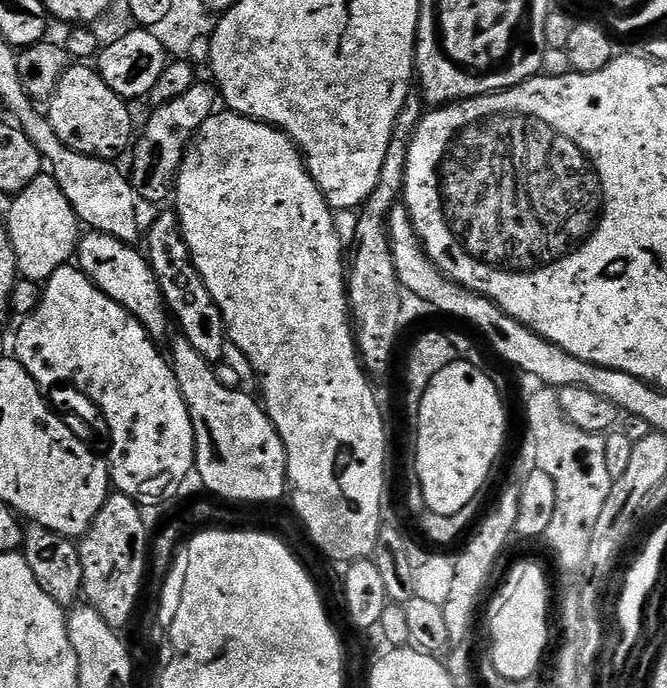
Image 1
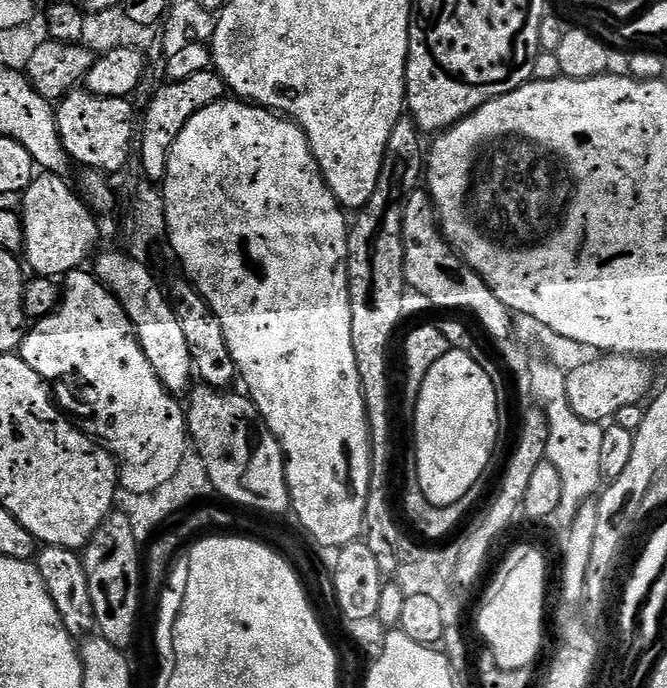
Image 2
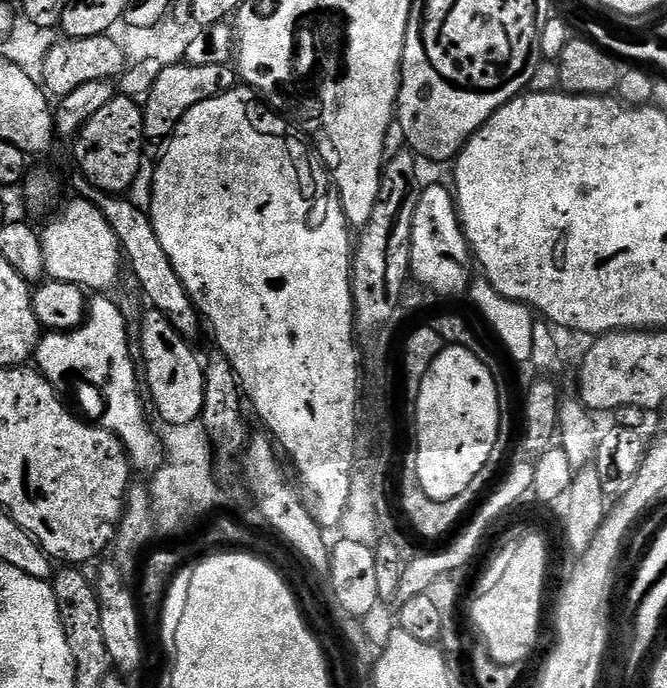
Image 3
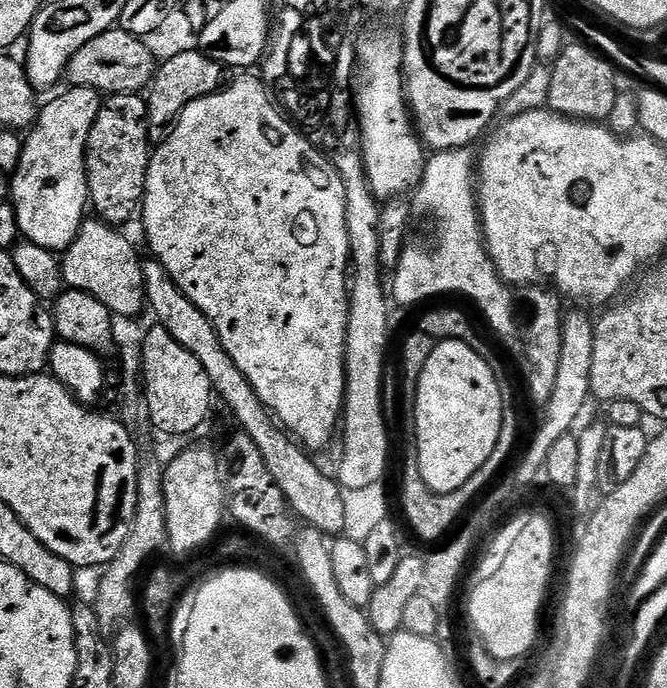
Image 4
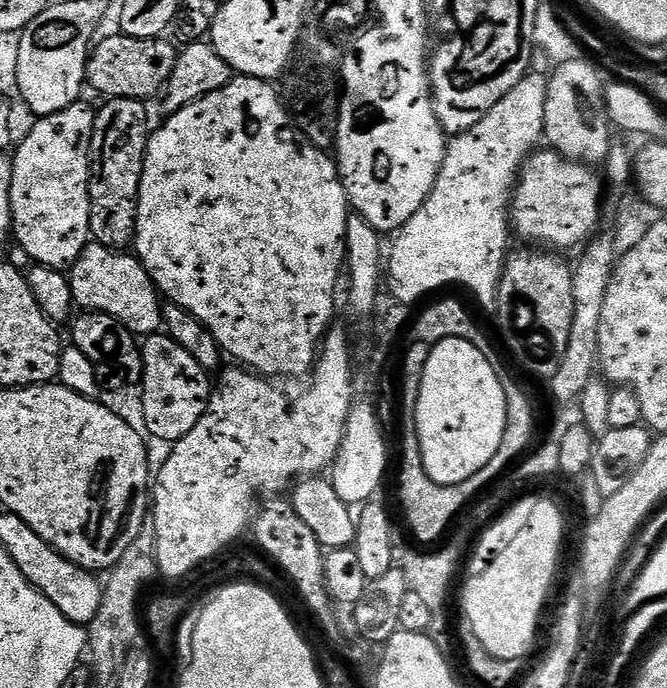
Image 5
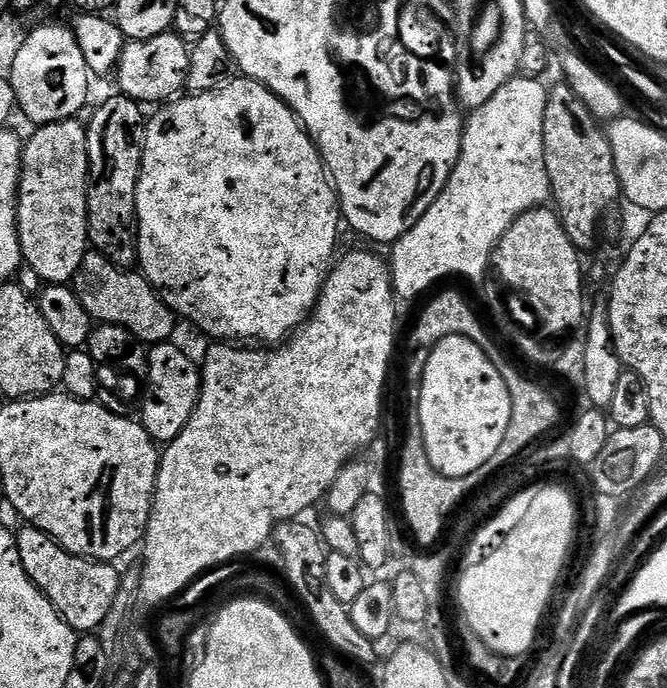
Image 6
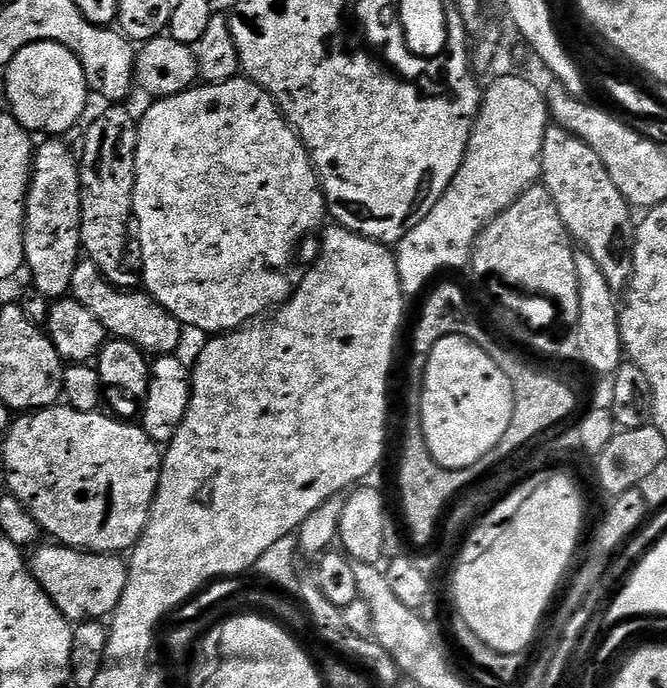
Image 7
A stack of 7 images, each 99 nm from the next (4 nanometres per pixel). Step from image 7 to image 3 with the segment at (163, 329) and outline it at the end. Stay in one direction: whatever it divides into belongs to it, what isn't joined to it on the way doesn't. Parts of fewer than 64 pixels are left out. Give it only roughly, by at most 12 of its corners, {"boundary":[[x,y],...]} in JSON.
{"boundary":[[72,201],[40,232],[53,280],[117,287],[120,243],[102,210]]}

